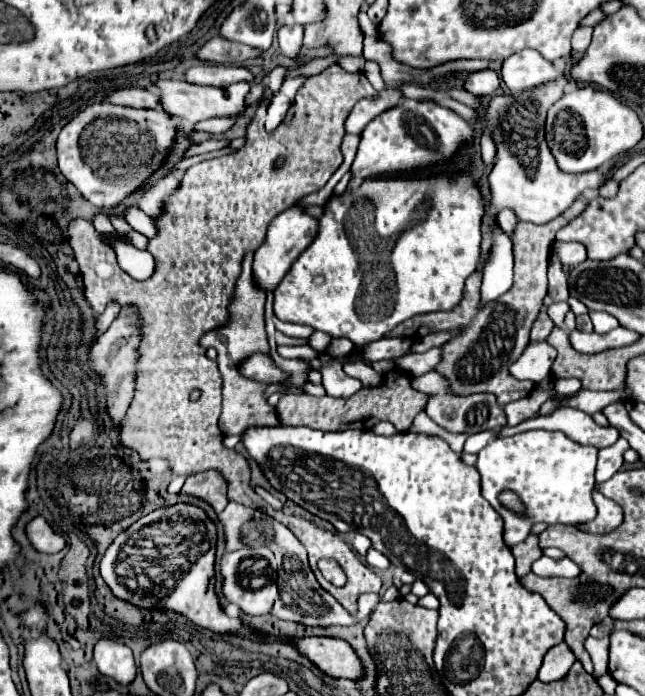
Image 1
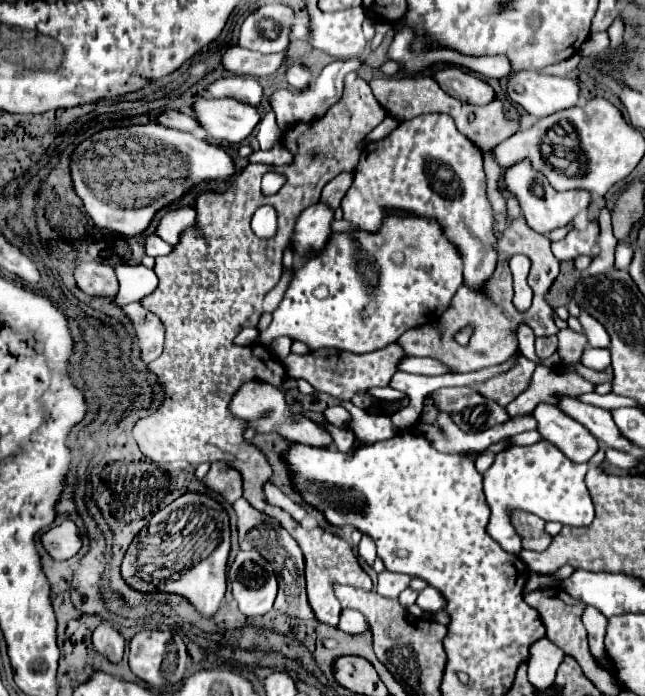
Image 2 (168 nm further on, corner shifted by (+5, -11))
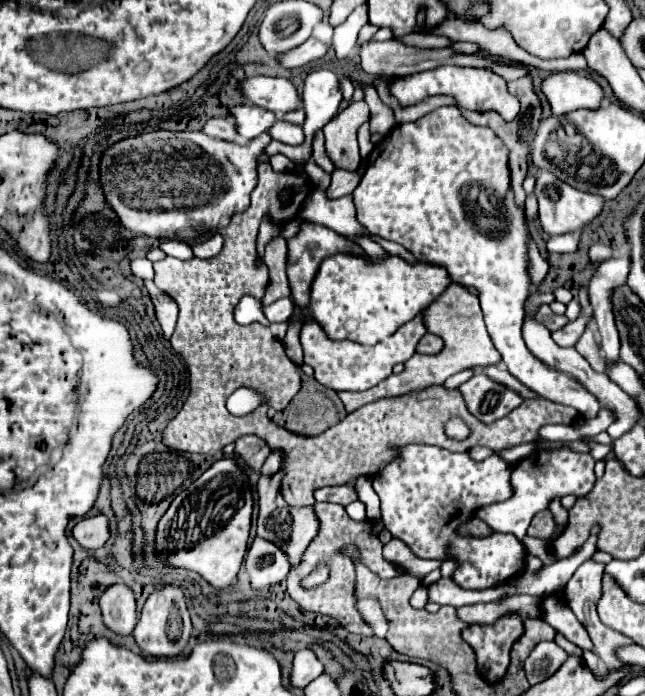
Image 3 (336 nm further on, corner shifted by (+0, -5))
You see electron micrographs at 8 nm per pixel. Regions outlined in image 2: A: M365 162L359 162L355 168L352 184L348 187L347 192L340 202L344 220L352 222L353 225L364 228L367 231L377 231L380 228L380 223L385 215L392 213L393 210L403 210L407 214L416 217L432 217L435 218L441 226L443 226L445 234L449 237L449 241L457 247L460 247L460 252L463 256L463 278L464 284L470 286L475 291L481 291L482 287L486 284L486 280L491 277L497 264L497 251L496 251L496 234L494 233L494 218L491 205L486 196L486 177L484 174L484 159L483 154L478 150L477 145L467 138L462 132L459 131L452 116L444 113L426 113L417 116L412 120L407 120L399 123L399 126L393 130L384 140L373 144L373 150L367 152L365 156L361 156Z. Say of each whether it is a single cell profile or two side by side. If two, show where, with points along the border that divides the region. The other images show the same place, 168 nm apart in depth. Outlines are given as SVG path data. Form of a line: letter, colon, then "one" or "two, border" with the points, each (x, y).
A: one

